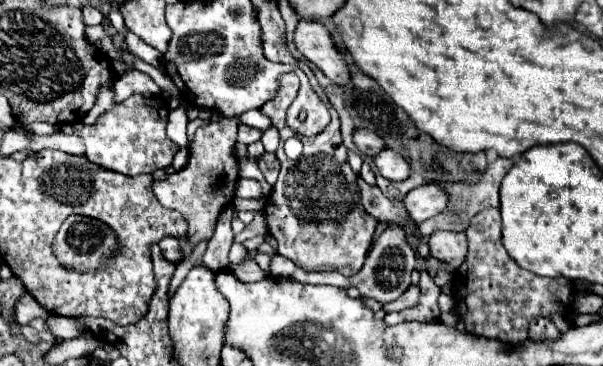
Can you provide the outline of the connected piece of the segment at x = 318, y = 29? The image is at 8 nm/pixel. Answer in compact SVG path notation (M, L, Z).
M299 20L293 40L297 50L307 60L311 60L331 82L347 84L349 70L323 24L311 20Z

